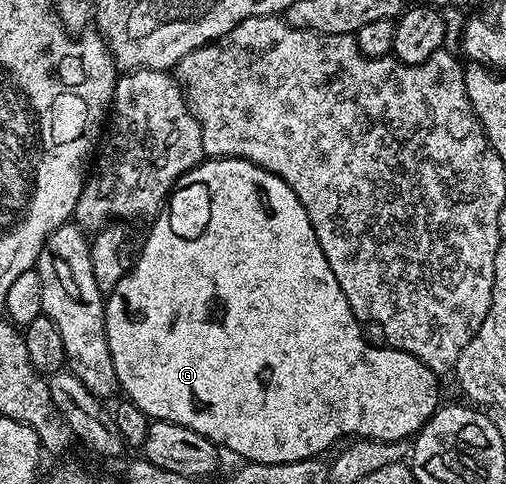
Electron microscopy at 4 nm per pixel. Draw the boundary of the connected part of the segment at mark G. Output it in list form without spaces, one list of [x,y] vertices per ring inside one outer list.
[[[239,157],[205,159],[201,161],[195,169],[192,169],[186,175],[180,177],[176,188],[168,194],[168,200],[164,208],[156,214],[151,225],[152,230],[149,231],[148,238],[144,241],[144,250],[141,251],[140,258],[136,261],[136,266],[134,266],[133,269],[131,266],[130,272],[120,280],[118,287],[114,287],[114,291],[107,294],[106,304],[104,306],[104,334],[108,336],[108,346],[110,347],[110,355],[114,359],[114,371],[116,372],[116,380],[119,388],[122,390],[122,393],[124,393],[123,396],[127,398],[127,400],[133,401],[149,419],[173,421],[176,425],[190,427],[194,431],[198,431],[206,439],[210,439],[221,450],[229,449],[230,452],[237,453],[238,456],[244,457],[242,459],[245,462],[256,462],[258,464],[286,464],[289,461],[306,460],[323,454],[323,449],[330,448],[339,437],[349,436],[348,438],[371,439],[385,443],[400,443],[405,440],[403,437],[408,437],[407,439],[415,438],[416,434],[420,432],[420,428],[436,414],[437,409],[441,408],[441,378],[429,365],[424,365],[414,355],[404,353],[400,349],[368,349],[367,343],[364,342],[364,333],[360,330],[360,327],[362,327],[361,322],[355,314],[352,313],[352,304],[346,299],[346,295],[342,291],[342,287],[338,283],[338,279],[334,275],[334,271],[330,267],[330,263],[326,259],[322,247],[314,235],[314,227],[310,223],[310,219],[306,215],[306,211],[302,207],[298,195],[294,195],[294,191],[281,179],[281,177],[276,176],[276,174],[270,171],[266,171],[262,167],[258,167],[254,163],[241,161]]]

